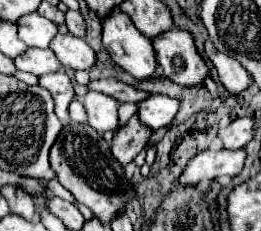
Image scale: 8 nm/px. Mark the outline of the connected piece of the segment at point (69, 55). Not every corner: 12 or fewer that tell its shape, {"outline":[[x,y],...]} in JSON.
{"outline":[[58,34],[50,48],[72,70],[96,66],[86,40]]}

